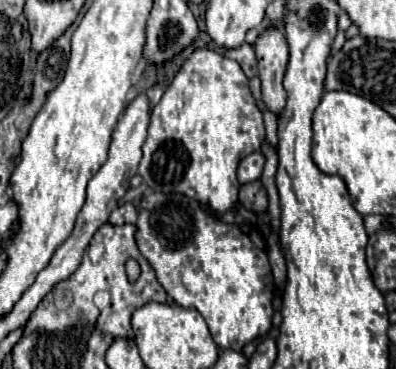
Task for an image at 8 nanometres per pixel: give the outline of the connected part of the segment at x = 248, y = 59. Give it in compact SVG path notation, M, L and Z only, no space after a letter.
M243 44L239 48L231 48L231 50L223 50L223 54L235 62L241 64L243 72L247 78L253 78L257 74L257 58L255 58L255 50L251 44Z

